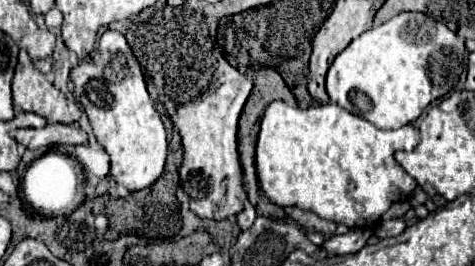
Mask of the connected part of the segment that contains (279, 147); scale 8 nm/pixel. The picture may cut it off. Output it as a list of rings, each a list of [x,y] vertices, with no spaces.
[[[273,101],[267,105],[261,131],[257,139],[257,177],[263,193],[271,203],[279,207],[299,207],[313,211],[315,215],[343,223],[347,227],[373,227],[381,215],[397,201],[405,201],[417,187],[415,179],[393,159],[395,151],[411,151],[419,143],[419,131],[413,125],[405,125],[395,131],[383,131],[359,115],[353,115],[337,103],[325,103],[319,107],[299,109],[289,107],[285,101]]]

